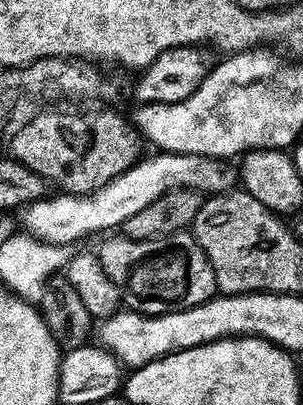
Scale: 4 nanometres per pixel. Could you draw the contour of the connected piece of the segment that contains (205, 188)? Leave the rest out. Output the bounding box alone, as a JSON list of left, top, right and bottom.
[33,152,231,244]

